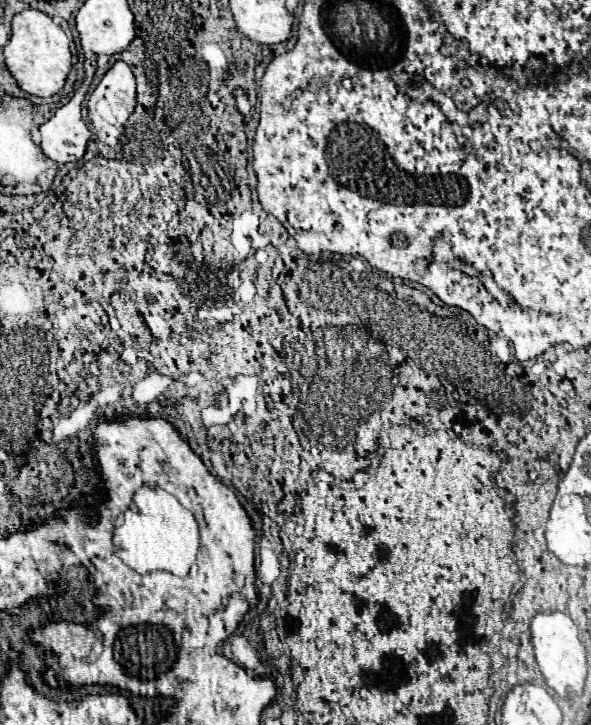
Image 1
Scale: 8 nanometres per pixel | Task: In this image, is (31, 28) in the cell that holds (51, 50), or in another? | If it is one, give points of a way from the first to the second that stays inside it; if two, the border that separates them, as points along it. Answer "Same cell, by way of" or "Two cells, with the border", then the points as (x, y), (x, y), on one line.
Same cell, by way of (50, 51)

